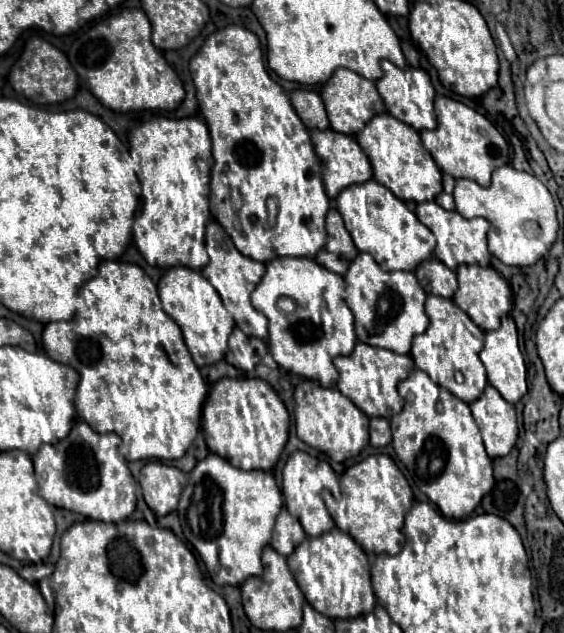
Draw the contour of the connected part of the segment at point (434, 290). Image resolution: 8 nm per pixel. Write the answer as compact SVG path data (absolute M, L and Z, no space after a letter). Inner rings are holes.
M436 258L422 262L414 274L416 274L416 278L418 278L418 282L426 294L452 298L452 294L458 288L456 274Z

